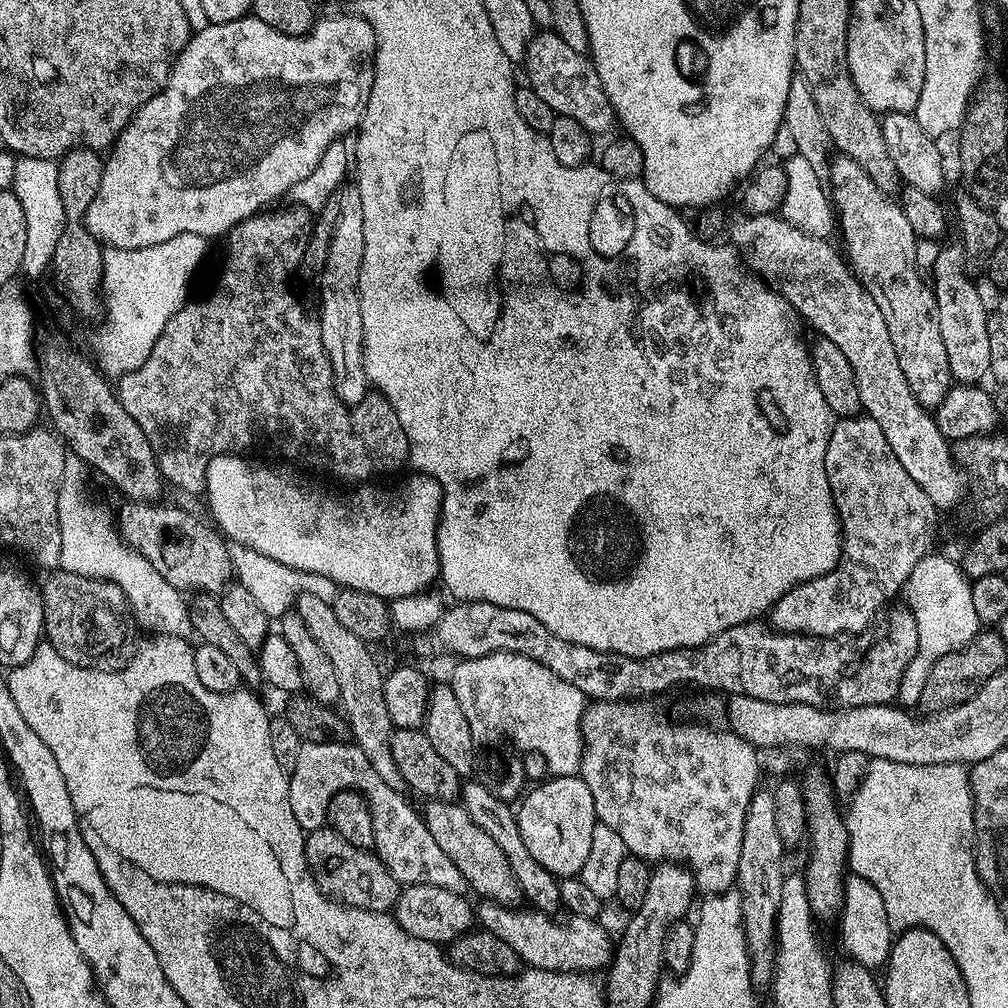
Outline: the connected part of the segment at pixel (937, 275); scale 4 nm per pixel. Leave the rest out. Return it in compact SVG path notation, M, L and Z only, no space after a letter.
M959 242L948 244L936 256L932 264L930 287L938 302L938 327L946 342L946 359L950 362L950 374L956 384L979 385L990 370L990 334L988 333L989 309L978 289L967 276L969 265L964 259L964 246Z

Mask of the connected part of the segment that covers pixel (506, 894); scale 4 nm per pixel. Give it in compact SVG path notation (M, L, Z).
M428 800L422 808L422 815L434 842L458 866L465 885L480 895L484 900L493 900L495 904L516 906L521 903L520 887L514 878L514 870L510 870L510 862L506 862L506 854L502 854L498 842L470 818L470 814L459 803L446 800Z

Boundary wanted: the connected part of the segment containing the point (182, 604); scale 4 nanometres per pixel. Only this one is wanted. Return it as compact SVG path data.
M69 455L65 459L64 483L58 494L58 522L62 530L60 568L118 586L122 594L126 594L137 625L148 624L150 631L157 632L157 637L187 633L190 628L190 604L185 593L170 586L170 582L166 582L142 554L125 543L112 512L108 513L102 505L88 501L84 493L84 471L86 465L76 455Z

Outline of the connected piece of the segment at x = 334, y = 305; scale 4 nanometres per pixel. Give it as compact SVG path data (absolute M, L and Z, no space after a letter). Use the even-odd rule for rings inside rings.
M349 186L340 195L342 210L334 222L334 238L330 238L330 251L326 253L326 266L318 273L320 280L320 312L322 346L330 358L332 385L338 398L346 405L355 406L370 395L370 385L364 369L364 343L362 342L362 310L358 278L362 270L362 254L366 238L362 235L362 198L360 189Z

